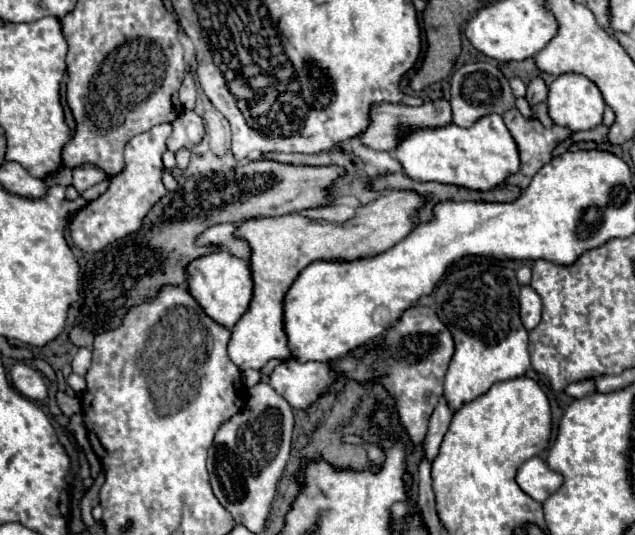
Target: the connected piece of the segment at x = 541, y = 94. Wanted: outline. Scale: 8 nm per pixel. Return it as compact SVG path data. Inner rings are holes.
M534 78L530 84L528 84L528 92L526 92L526 102L530 106L536 106L540 102L544 102L548 96L548 88L546 84L540 80L540 78Z

